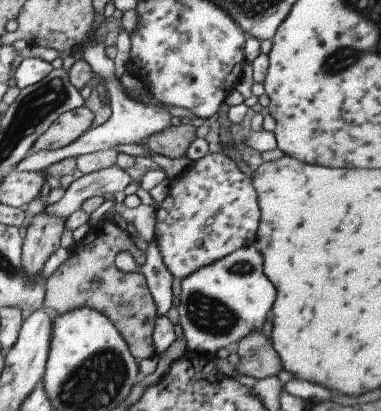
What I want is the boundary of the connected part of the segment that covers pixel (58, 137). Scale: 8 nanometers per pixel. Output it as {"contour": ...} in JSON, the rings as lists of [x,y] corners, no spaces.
{"contour":[[[84,106],[61,113],[44,133],[34,139],[29,153],[40,149],[60,149],[70,145],[92,125],[93,117],[92,111]]]}

